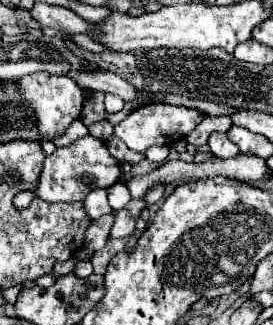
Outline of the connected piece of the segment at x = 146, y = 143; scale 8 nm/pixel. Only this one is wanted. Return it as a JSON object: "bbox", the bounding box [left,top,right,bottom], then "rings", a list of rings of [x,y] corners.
{"bbox":[114,105,204,153],"rings":[[[144,105],[132,111],[122,123],[114,125],[114,135],[120,137],[128,149],[146,153],[152,145],[170,145],[172,141],[184,139],[200,121],[204,119],[204,113],[200,109],[186,109],[186,107],[174,107],[174,105]]]}

